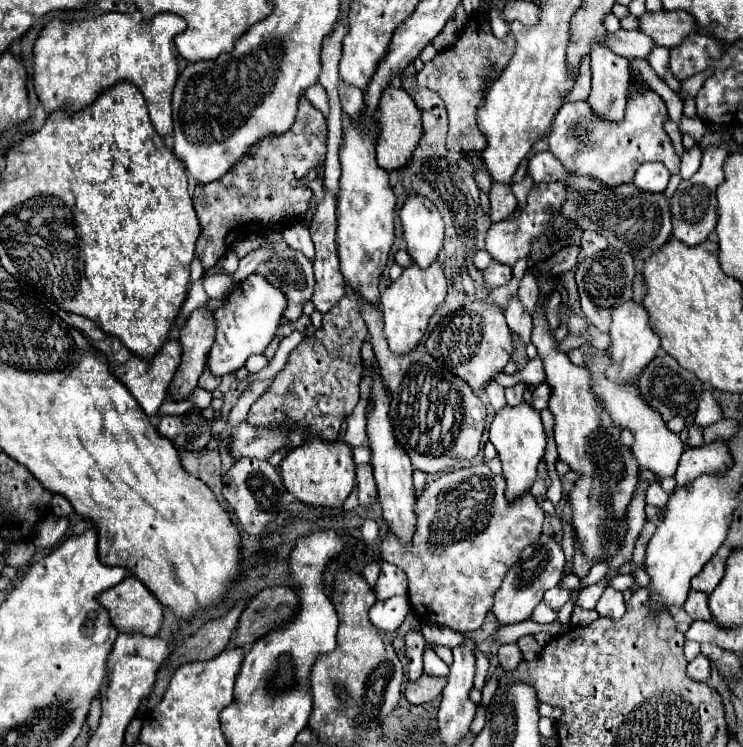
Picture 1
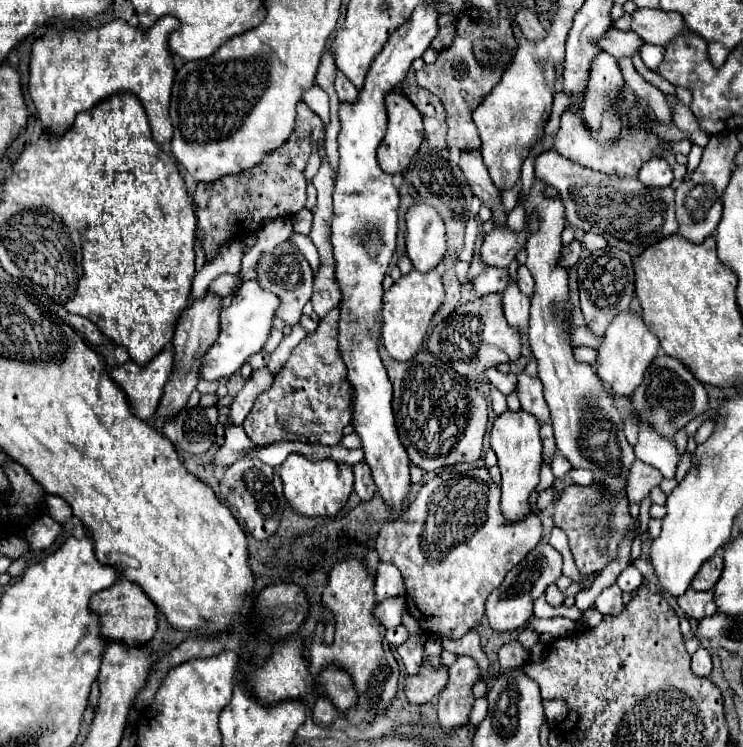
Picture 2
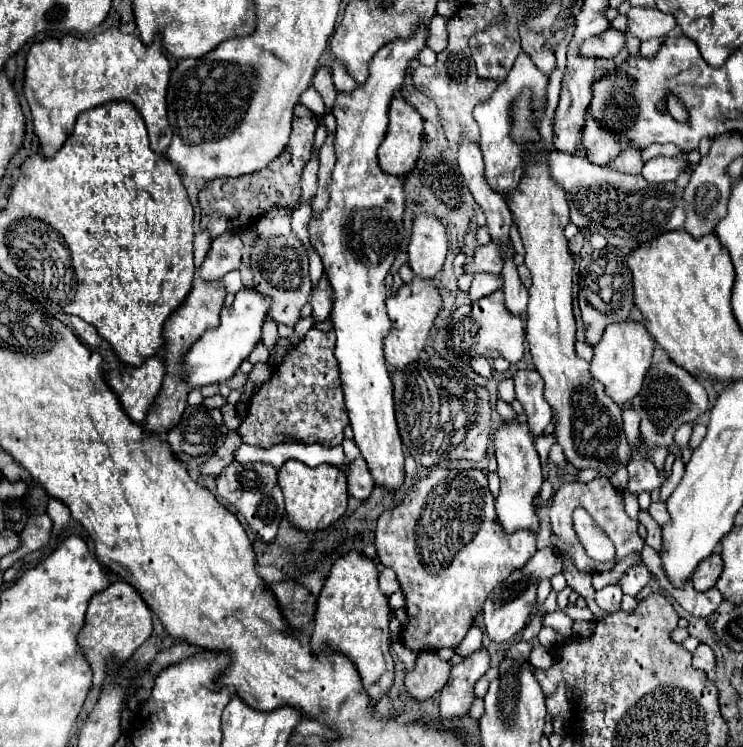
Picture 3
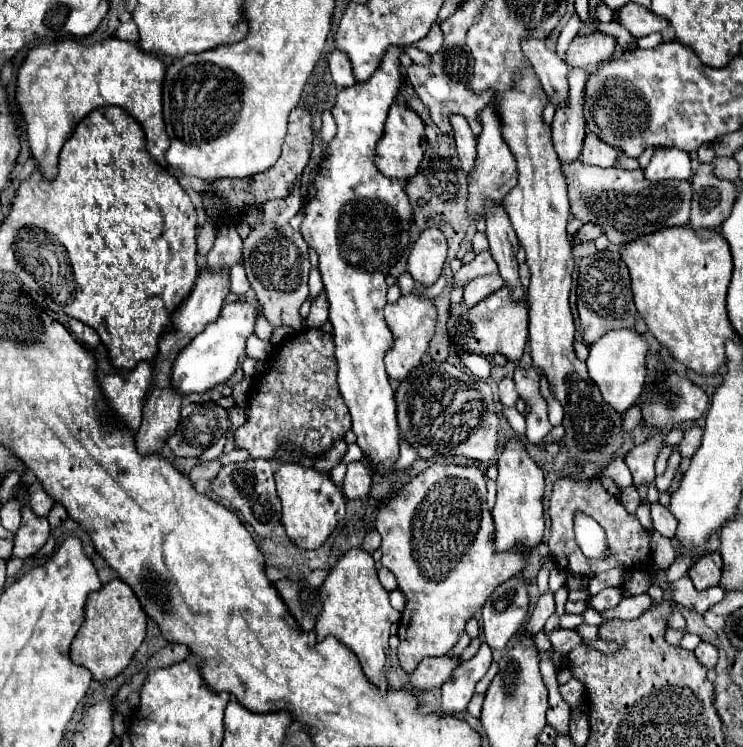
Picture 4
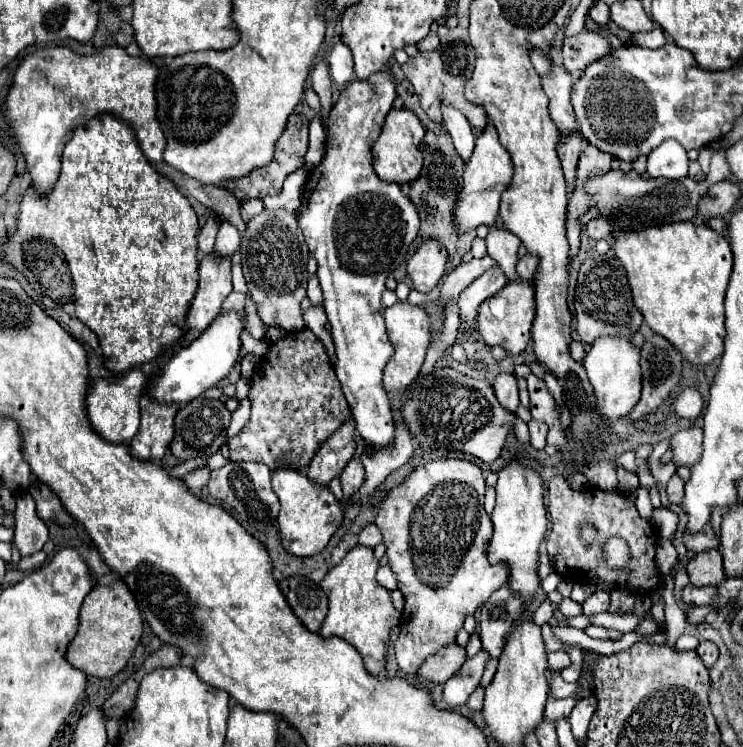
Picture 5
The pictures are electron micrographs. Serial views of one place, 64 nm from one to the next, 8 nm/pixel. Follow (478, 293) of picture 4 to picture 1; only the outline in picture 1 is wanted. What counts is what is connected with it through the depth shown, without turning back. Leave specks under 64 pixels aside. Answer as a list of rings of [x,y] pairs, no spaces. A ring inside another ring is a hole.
[[[490,262],[490,266],[486,270],[482,270],[484,276],[484,288],[486,290],[494,290],[500,286],[506,286],[510,282],[510,266],[498,264],[498,262]]]

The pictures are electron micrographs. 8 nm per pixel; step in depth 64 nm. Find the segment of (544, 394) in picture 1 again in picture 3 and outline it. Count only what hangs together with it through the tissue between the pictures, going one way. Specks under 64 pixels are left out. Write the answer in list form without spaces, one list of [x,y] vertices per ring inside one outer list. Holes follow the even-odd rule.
[[[518,370],[514,374],[516,384],[516,400],[522,402],[528,426],[534,432],[534,436],[540,436],[544,428],[552,420],[552,408],[544,400],[544,384],[542,376],[536,370]]]

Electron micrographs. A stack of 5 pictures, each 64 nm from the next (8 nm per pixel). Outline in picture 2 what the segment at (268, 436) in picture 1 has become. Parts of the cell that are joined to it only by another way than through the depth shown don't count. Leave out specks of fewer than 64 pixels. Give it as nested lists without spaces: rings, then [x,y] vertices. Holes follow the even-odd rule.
[[[228,426],[224,436],[226,436],[224,446],[220,446],[220,450],[210,460],[210,464],[214,468],[228,468],[232,462],[240,460],[244,456],[244,452],[254,448],[252,440],[244,434],[242,426]]]

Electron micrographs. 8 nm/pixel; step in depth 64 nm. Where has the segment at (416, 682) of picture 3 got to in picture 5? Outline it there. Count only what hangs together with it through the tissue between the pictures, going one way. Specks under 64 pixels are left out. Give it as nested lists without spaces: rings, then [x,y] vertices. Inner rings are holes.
[[[456,642],[448,644],[448,648],[442,648],[436,656],[430,656],[418,670],[418,676],[424,682],[432,684],[444,684],[448,678],[452,678],[460,666],[466,660],[466,650],[458,646]]]

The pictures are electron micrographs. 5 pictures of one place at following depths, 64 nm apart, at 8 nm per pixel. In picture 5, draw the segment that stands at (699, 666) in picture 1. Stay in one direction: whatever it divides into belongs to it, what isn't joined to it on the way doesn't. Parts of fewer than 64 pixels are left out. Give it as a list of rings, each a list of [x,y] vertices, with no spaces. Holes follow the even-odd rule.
[[[702,640],[702,642],[700,642],[700,646],[696,648],[696,652],[698,652],[698,656],[702,658],[702,662],[704,662],[704,666],[706,666],[706,668],[710,668],[710,666],[718,660],[718,648],[716,648],[716,644],[714,644],[714,642]]]

